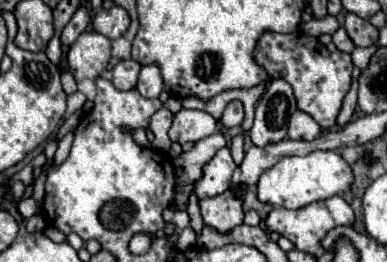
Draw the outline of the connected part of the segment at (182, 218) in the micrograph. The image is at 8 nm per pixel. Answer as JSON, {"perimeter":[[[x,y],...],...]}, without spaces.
{"perimeter":[[[167,208],[163,212],[163,218],[165,222],[173,222],[177,226],[177,230],[183,230],[189,226],[189,214],[187,210],[173,210],[173,208]]]}

